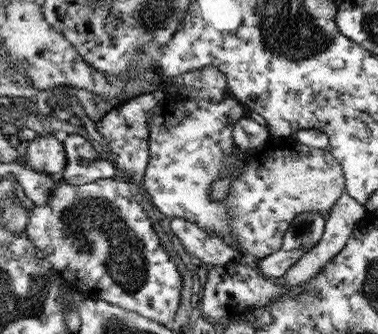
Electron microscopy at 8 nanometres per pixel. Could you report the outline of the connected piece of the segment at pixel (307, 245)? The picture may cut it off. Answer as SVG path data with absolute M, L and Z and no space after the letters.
M302 212L293 219L286 230L282 250L304 248L305 253L313 248L322 237L325 228L325 217L320 212Z

